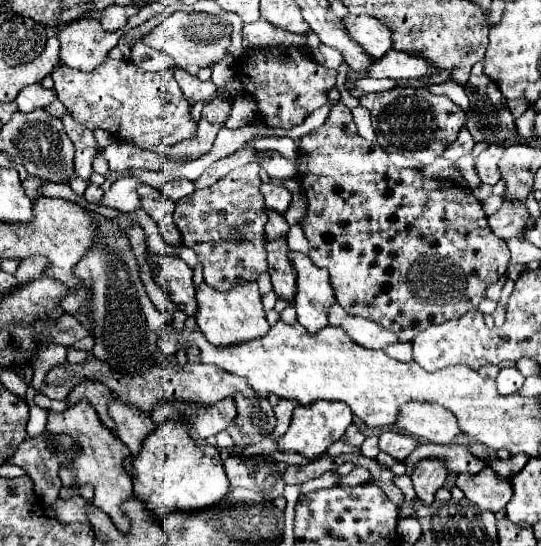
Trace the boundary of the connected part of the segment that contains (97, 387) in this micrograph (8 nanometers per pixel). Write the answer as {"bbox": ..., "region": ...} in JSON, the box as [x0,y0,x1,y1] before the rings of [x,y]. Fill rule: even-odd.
{"bbox":[67,381,115,429],"region":[[[81,381],[79,385],[75,385],[75,387],[71,389],[67,401],[69,401],[69,405],[73,405],[73,403],[77,403],[79,399],[87,399],[87,401],[95,407],[101,423],[103,423],[107,429],[115,429],[113,419],[107,415],[107,405],[109,405],[109,399],[111,399],[111,391],[109,391],[107,385],[103,385],[103,383],[99,383],[99,381]]]}

